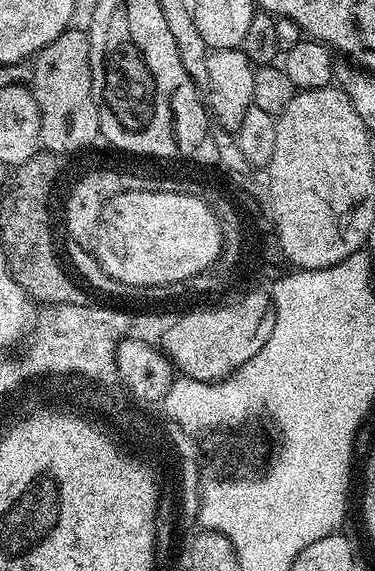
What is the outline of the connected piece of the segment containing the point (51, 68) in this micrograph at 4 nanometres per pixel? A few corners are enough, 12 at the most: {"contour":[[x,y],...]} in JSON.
{"contour":[[88,32],[37,54],[41,149],[80,154],[101,137]]}

